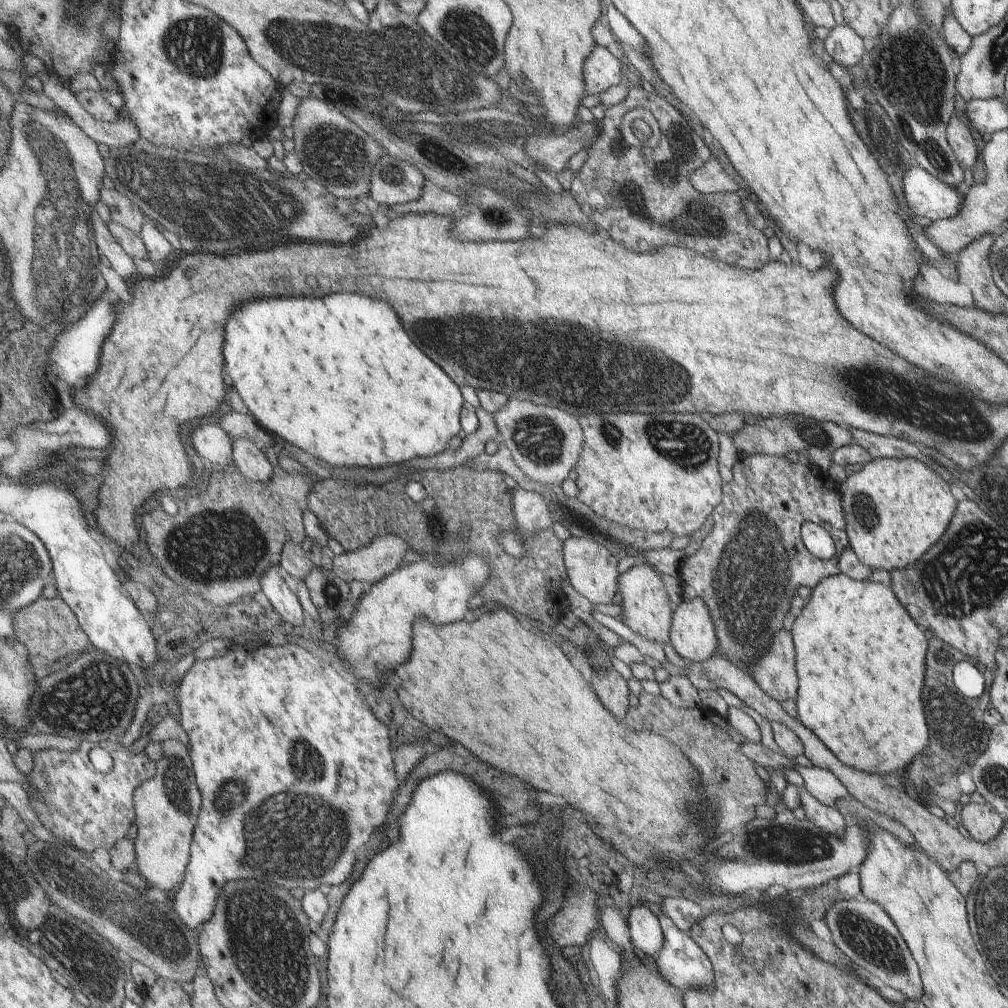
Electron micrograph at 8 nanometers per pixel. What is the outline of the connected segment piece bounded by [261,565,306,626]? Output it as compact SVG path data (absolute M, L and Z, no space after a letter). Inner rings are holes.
M275 565L261 577L262 592L285 621L301 626L305 622L306 612L297 594L285 583L279 567Z

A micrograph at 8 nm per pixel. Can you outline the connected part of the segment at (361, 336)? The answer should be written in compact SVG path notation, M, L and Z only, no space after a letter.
M335 294L321 300L315 298L275 298L275 300L259 300L247 302L241 310L237 310L227 324L227 372L231 376L231 384L247 402L249 413L269 432L283 441L308 452L319 460L333 466L345 468L381 468L402 464L417 457L432 457L448 448L448 442L459 432L459 408L465 403L461 400L459 388L447 378L447 374L435 366L425 354L421 354L415 344L405 336L403 328L397 326L399 320L393 314L391 306L383 302L373 302L355 294Z

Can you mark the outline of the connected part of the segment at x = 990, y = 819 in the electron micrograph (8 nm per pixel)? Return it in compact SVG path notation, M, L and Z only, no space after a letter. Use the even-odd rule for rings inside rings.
M969 802L961 807L959 820L973 840L985 842L994 839L1000 833L1003 822L999 815L987 803Z

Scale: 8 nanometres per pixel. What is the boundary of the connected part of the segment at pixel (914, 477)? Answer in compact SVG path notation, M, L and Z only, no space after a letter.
M912 458L869 459L860 470L846 475L841 484L841 506L847 523L848 546L858 562L869 569L904 569L919 560L947 532L955 516L955 500L949 486L927 464Z

